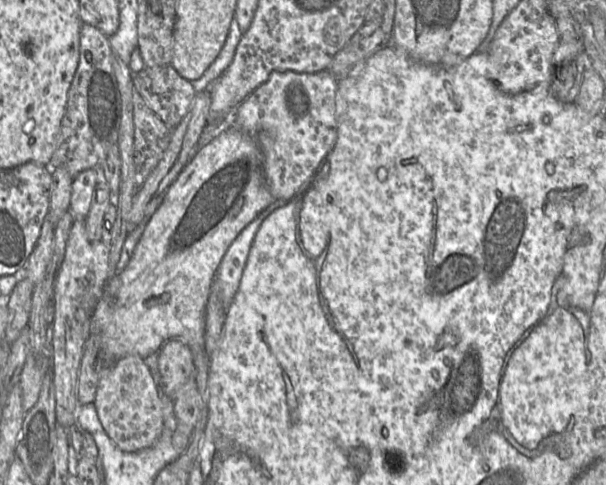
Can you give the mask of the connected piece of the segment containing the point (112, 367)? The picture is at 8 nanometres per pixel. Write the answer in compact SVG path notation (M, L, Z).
M126 356L102 365L93 405L104 431L124 452L136 452L153 446L164 426L162 401L161 392L144 359Z

